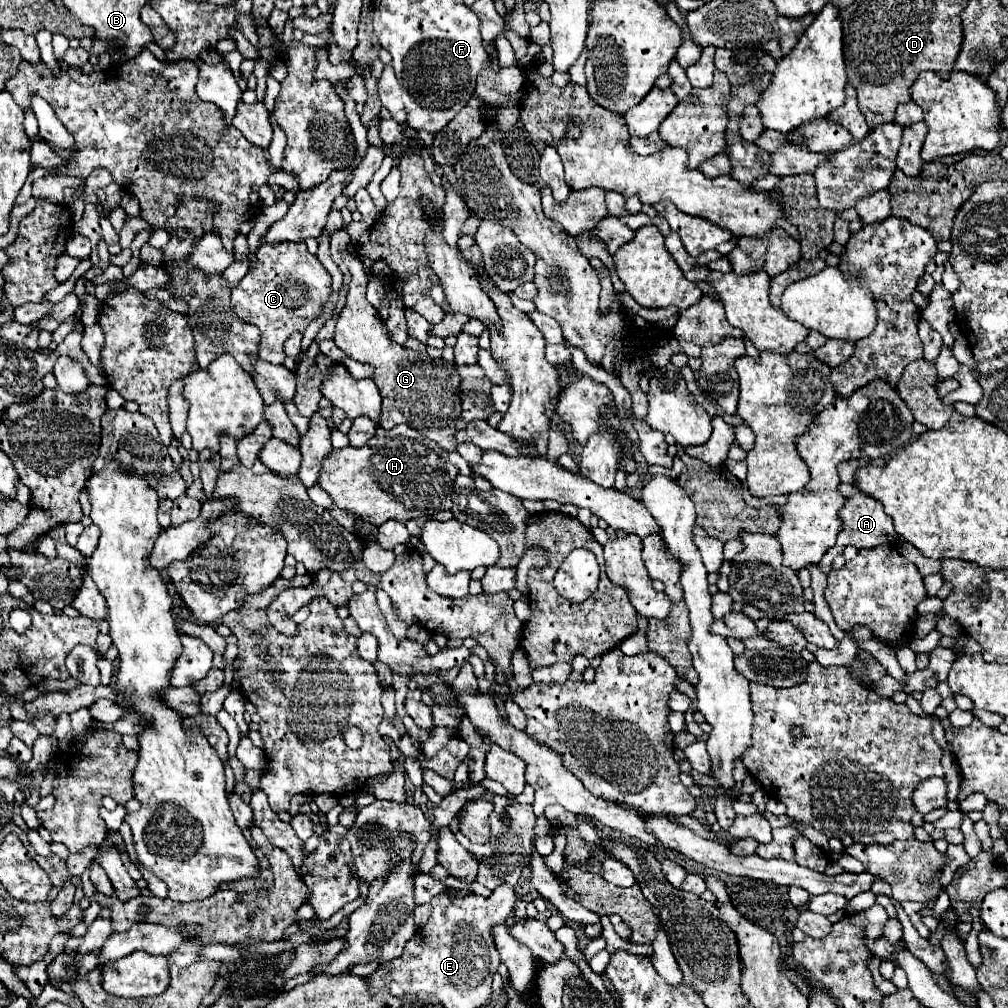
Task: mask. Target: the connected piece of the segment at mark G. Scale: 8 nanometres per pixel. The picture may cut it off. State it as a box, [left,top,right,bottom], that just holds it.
[333,251,461,451]

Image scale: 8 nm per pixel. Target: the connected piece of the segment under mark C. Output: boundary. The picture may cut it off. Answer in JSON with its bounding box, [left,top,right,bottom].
[231,241,331,365]

